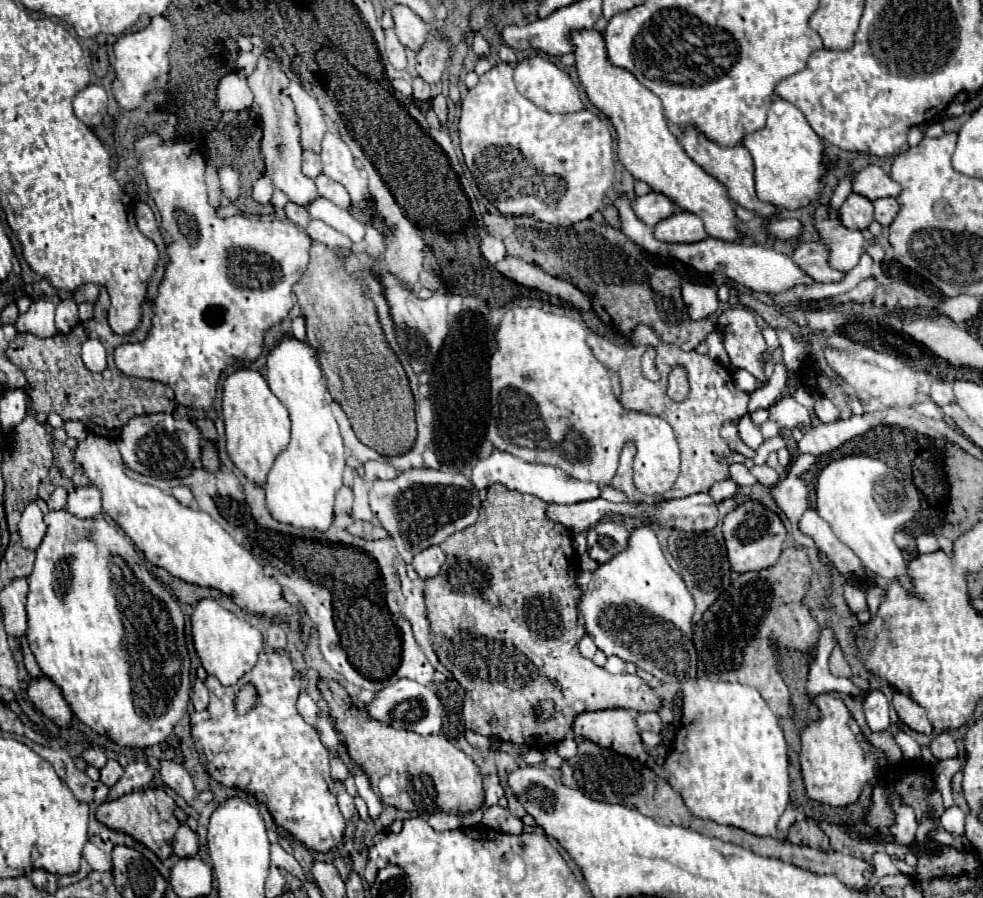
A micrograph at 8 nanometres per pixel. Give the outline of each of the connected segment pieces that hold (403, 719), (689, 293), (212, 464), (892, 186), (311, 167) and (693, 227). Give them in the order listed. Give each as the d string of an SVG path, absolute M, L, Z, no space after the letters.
M401 678L399 682L395 682L393 686L383 688L377 698L365 706L367 712L385 722L385 724L393 724L395 728L405 728L405 730L413 730L417 734L437 734L441 730L441 720L443 720L443 706L435 694L433 688L417 684L415 680L407 680Z
M686 280L681 284L683 302L687 304L689 316L693 320L703 320L717 312L717 288L714 285L692 283Z
M205 442L203 444L203 454L201 454L201 462L203 462L203 468L207 472L217 472L219 470L219 456L217 456L217 448L213 442Z
M869 164L853 178L853 192L861 194L869 200L885 198L885 196L899 196L899 184L895 184L879 166Z
M305 152L305 154L303 154L303 172L305 172L309 178L315 180L315 178L317 178L322 172L320 156L315 156L315 154Z
M675 212L661 220L655 228L655 238L663 242L699 242L707 238L701 218L689 212Z

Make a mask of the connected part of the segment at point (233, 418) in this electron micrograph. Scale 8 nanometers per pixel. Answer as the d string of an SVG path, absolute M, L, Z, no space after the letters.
M241 368L227 376L223 384L223 420L227 430L227 454L231 462L253 484L263 486L267 474L289 444L289 414L277 396L269 390L267 380L251 368Z

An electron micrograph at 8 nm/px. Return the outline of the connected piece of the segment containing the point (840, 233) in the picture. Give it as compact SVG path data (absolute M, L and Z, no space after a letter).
M815 204L815 230L819 232L821 242L829 250L829 266L839 272L849 272L859 264L863 254L863 234L859 230L849 230L843 226L839 216L831 214L829 204Z

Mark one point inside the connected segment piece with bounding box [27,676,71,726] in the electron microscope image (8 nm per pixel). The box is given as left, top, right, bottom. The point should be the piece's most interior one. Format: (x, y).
(43, 693)

